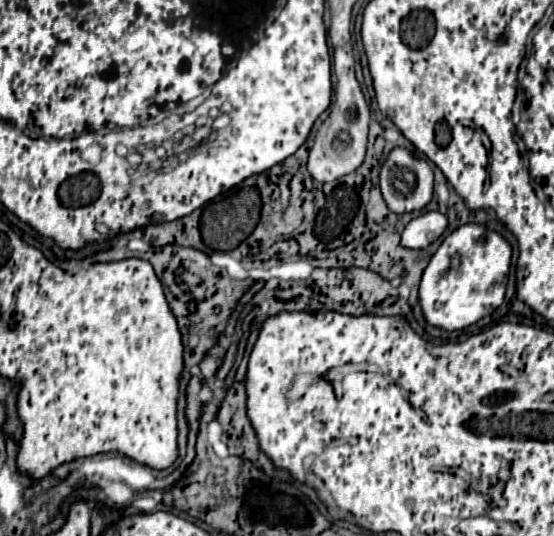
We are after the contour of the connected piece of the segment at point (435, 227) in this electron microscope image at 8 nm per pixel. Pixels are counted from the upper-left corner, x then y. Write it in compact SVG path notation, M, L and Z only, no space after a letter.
M427 212L419 218L411 220L403 234L401 234L401 246L411 250L427 248L431 242L435 242L447 228L447 218L441 212Z

